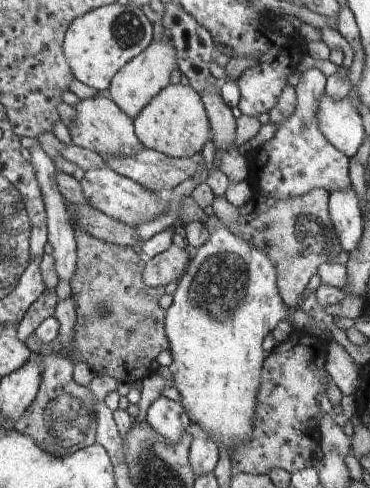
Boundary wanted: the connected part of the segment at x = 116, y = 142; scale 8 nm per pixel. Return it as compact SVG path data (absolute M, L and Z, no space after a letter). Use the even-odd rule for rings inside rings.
M95 96L80 100L73 108L76 117L72 121L72 128L69 129L73 145L100 155L121 154L122 156L132 156L142 151L144 146L138 140L133 121L124 111L118 108L113 100L103 96Z

